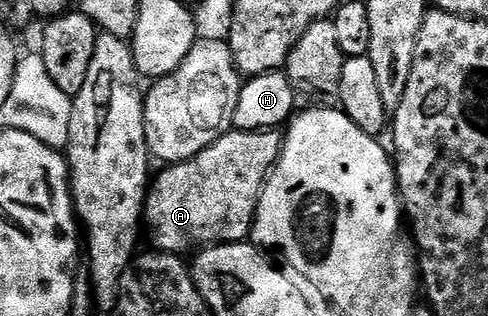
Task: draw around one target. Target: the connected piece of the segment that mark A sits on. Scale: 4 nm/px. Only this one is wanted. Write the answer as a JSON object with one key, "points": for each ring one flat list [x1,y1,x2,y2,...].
{"points":[[232,129,193,158,183,163,164,166,163,172,154,176,145,204,145,223,148,228,151,226,151,235,155,238,154,246,168,253,184,253,183,251,191,250,194,252,200,245,244,242,251,234,252,225,255,224,255,210,259,204,263,184,266,183,271,168,279,160,282,151,283,135,278,130]]}

